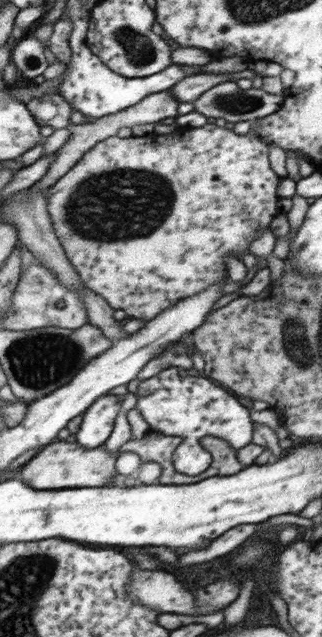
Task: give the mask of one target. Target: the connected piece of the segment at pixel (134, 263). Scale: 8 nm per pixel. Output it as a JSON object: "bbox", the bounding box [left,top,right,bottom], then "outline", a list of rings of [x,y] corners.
{"bbox":[46,124,279,320],"outline":[[[204,124],[201,127],[195,128],[183,128],[180,126],[176,126],[176,128],[171,131],[167,135],[156,135],[153,131],[150,134],[145,136],[129,136],[127,138],[119,138],[116,135],[108,137],[104,139],[102,142],[99,142],[91,149],[88,149],[72,166],[65,175],[62,175],[48,190],[46,193],[47,197],[47,216],[49,216],[49,220],[51,220],[52,229],[55,235],[55,238],[59,241],[64,254],[71,263],[71,266],[75,269],[75,273],[79,275],[79,279],[81,279],[82,284],[87,288],[100,295],[107,303],[108,306],[112,309],[121,309],[124,311],[127,316],[131,318],[139,319],[139,320],[150,320],[152,317],[159,315],[161,312],[165,311],[165,309],[169,309],[172,307],[176,301],[183,300],[186,297],[196,295],[197,292],[204,291],[205,288],[211,287],[213,284],[217,282],[225,281],[228,278],[227,269],[225,267],[225,261],[223,261],[223,257],[225,255],[233,255],[237,259],[237,255],[243,255],[243,253],[253,253],[253,250],[249,250],[249,246],[253,247],[253,243],[262,235],[261,227],[263,225],[267,225],[271,219],[273,219],[273,215],[277,215],[277,207],[273,207],[273,185],[277,187],[277,183],[279,183],[279,177],[275,175],[275,181],[273,181],[273,169],[269,167],[269,162],[267,161],[267,149],[265,149],[265,142],[257,141],[253,135],[249,135],[246,133],[245,135],[237,134],[234,130],[229,130],[224,127],[218,127],[215,124]]]}

